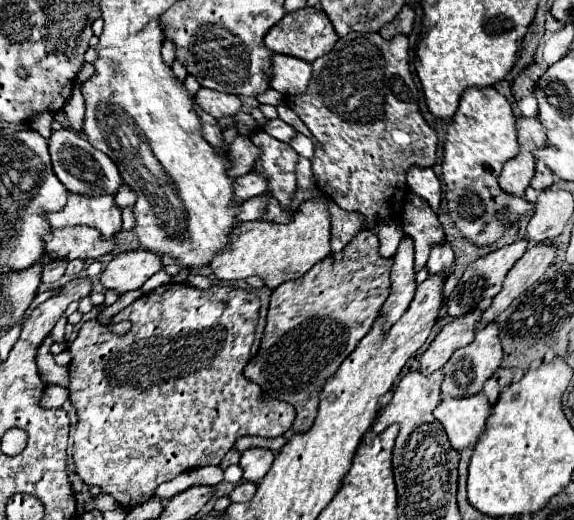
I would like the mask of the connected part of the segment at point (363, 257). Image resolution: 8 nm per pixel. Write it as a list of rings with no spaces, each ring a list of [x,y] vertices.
[[[360,231],[340,253],[330,253],[324,257],[320,263],[316,263],[306,275],[294,281],[286,281],[278,285],[272,293],[270,299],[270,309],[268,309],[268,321],[264,329],[264,337],[260,343],[260,349],[254,359],[248,361],[244,367],[244,375],[262,387],[264,393],[278,397],[282,401],[288,401],[296,409],[296,421],[294,425],[286,431],[286,435],[266,439],[266,437],[240,437],[236,441],[238,451],[246,451],[252,447],[264,447],[270,451],[280,451],[292,435],[296,433],[306,433],[314,417],[318,413],[318,403],[320,403],[320,391],[324,383],[338,371],[342,361],[356,349],[360,339],[370,331],[372,323],[376,321],[380,307],[384,305],[388,293],[390,293],[390,259],[382,259],[378,253],[378,237],[374,231]]]

